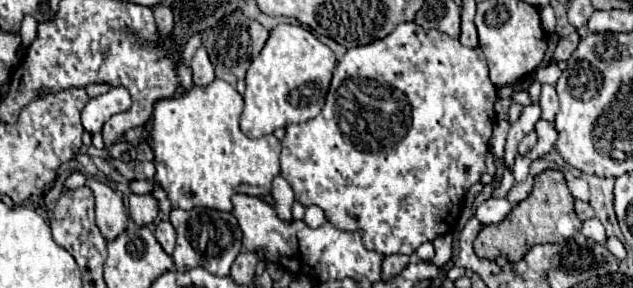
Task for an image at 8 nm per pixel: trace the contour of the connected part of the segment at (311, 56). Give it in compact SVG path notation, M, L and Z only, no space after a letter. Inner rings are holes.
M278 25L272 29L264 49L246 73L246 105L242 111L240 129L248 137L262 137L278 127L314 119L324 107L334 65L336 57L332 49L320 43L302 25Z

